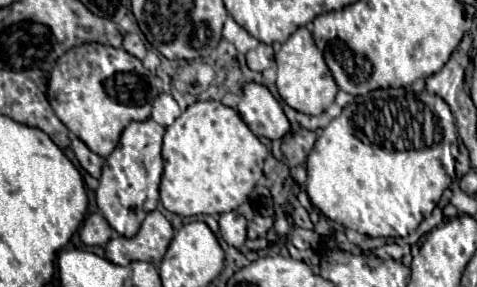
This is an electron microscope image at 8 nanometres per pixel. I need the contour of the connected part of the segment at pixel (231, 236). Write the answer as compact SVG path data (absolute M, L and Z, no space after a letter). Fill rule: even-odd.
M238 211L222 213L218 219L220 225L220 235L228 245L234 245L240 249L246 241L246 219Z

